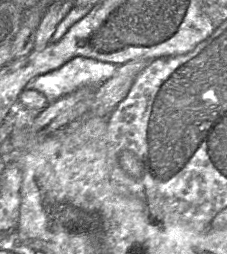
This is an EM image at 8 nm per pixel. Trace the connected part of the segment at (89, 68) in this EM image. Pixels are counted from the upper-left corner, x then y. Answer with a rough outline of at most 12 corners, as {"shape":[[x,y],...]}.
{"shape":[[76,56],[25,86],[48,102],[110,79],[117,65]]}

